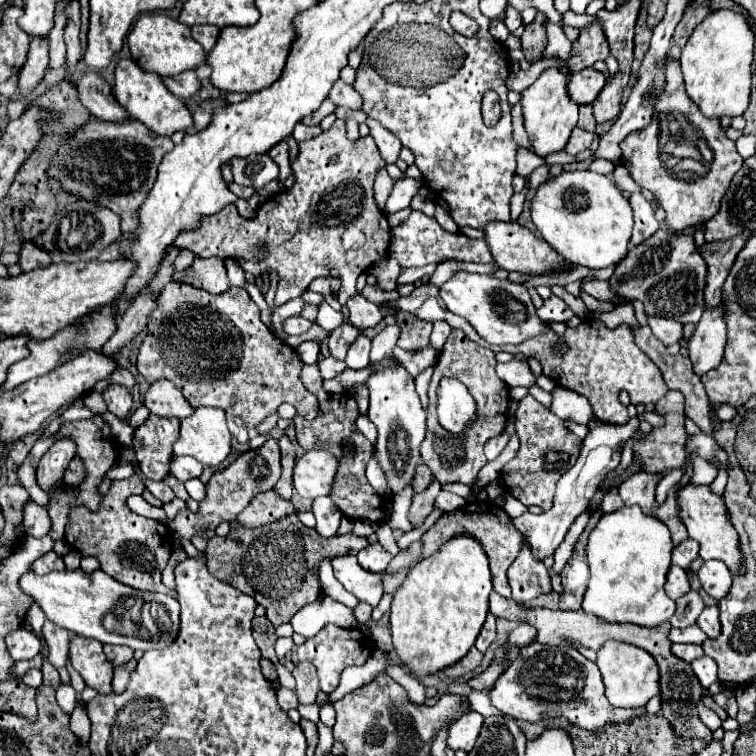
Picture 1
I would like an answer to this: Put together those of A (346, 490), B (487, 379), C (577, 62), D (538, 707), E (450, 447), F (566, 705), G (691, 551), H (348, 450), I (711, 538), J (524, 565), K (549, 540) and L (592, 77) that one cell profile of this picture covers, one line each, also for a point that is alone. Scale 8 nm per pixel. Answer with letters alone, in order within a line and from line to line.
A H
B E
C
D F
G
I
J
K
L

